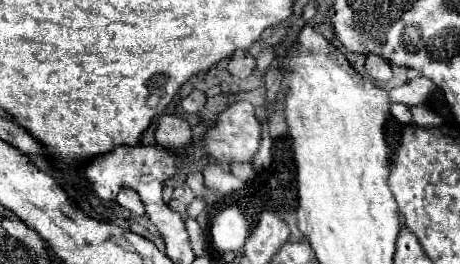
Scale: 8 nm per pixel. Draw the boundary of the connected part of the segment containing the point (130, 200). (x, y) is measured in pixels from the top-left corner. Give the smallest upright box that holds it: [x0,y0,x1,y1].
[121,190,145,214]

